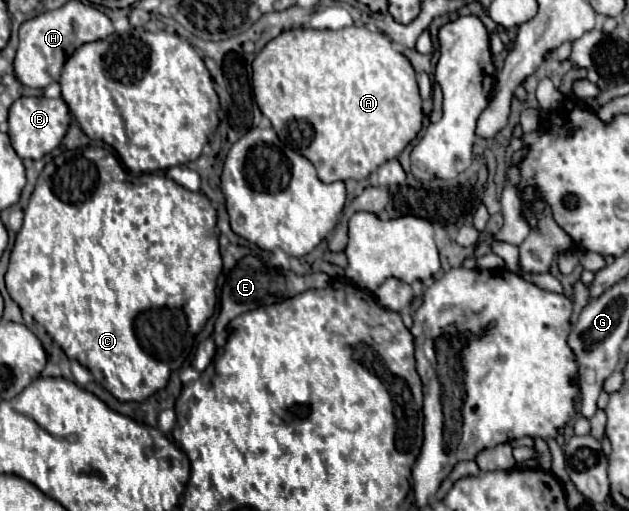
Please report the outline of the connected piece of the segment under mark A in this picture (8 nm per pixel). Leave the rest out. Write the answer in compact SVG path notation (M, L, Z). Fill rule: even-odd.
M347 26L341 30L305 30L305 28L291 28L281 32L277 38L269 40L265 44L265 48L255 56L253 60L253 92L255 92L255 100L259 104L259 110L263 112L263 116L267 116L279 136L281 142L285 142L287 146L291 146L295 152L299 152L301 156L305 156L315 168L317 174L323 182L335 182L335 180L361 180L367 178L371 172L375 172L381 164L385 164L387 160L397 158L403 148L417 136L417 132L421 130L421 96L419 96L419 86L417 86L417 78L415 78L415 70L411 66L411 62L393 48L391 40L379 32L379 30L369 30L367 26Z

